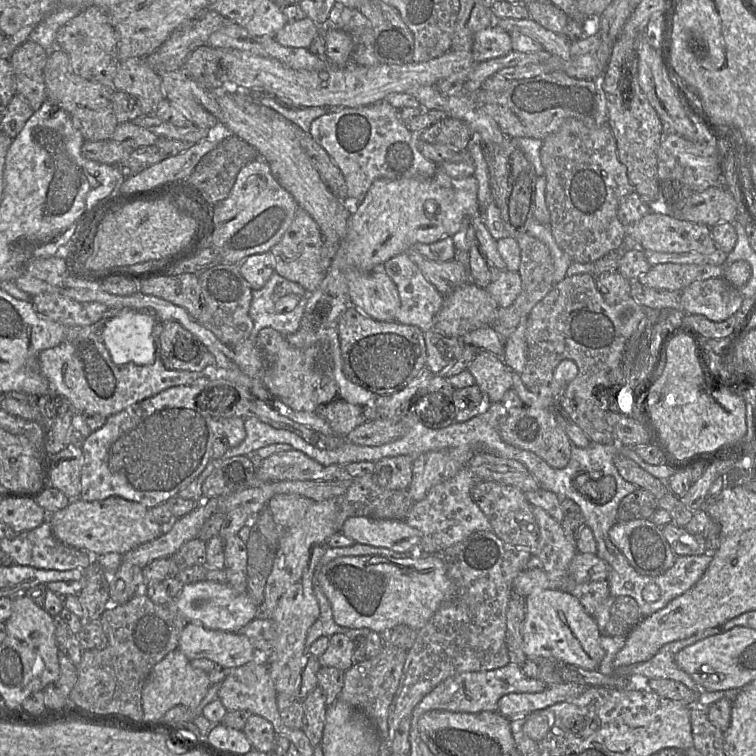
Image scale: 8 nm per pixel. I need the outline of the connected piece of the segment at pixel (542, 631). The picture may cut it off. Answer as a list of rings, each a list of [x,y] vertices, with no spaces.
[[[545,589],[525,598],[522,635],[527,658],[554,658],[587,670],[596,670],[605,655],[595,618],[587,613],[575,596],[564,591]]]

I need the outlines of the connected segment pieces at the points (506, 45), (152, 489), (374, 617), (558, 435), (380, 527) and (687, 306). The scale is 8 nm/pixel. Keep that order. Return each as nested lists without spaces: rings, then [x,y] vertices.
[[[494,24],[475,33],[471,53],[478,63],[505,56],[512,50],[510,35]]]
[[[198,378],[189,385],[168,388],[109,416],[101,428],[92,431],[81,447],[80,499],[91,502],[118,496],[151,509],[177,496],[196,480],[211,460],[215,440],[213,417],[196,404],[196,397],[208,387],[210,381],[208,378]]]
[[[440,554],[420,558],[338,557],[321,569],[317,581],[331,604],[336,624],[353,629],[368,628],[379,634],[398,625],[419,631],[449,597],[452,588]]]
[[[527,406],[509,408],[508,414],[500,419],[499,434],[502,440],[507,444],[533,452],[553,468],[562,469],[566,467],[571,458],[572,444],[564,430],[555,420],[554,416],[547,410]]]
[[[348,518],[341,532],[356,543],[389,548],[395,552],[411,553],[422,540],[422,533],[397,519]]]
[[[723,277],[695,281],[681,291],[681,305],[686,314],[703,315],[721,322],[735,314],[744,297]]]

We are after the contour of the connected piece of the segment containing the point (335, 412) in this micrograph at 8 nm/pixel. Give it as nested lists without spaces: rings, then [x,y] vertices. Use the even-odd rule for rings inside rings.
[[[336,398],[319,407],[316,413],[327,421],[334,435],[344,438],[372,417],[372,408],[353,405]]]

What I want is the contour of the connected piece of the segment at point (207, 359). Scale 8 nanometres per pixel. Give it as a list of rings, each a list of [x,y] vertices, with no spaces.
[[[176,321],[164,322],[160,334],[160,357],[166,369],[202,371],[206,366],[215,364],[214,356],[201,341]]]

